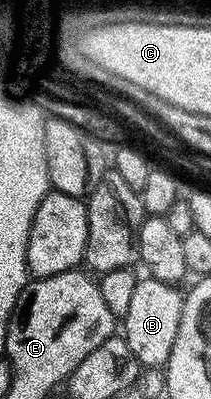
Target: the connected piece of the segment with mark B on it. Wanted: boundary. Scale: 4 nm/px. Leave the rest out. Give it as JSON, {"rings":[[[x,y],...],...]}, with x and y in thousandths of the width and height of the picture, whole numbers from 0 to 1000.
{"rings":[[[711,692],[659,697],[611,772],[573,792],[573,845],[602,855],[621,890],[664,920],[787,920],[801,882],[820,882],[820,852],[839,852],[839,822],[858,822],[872,729],[844,714],[806,717]]]}

